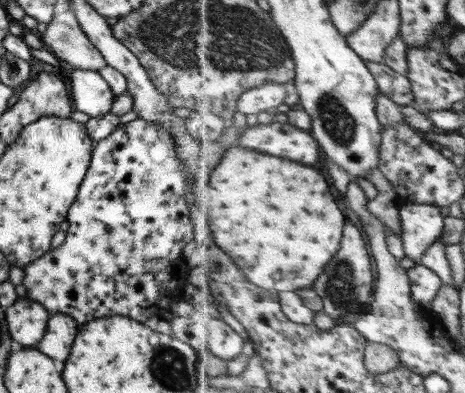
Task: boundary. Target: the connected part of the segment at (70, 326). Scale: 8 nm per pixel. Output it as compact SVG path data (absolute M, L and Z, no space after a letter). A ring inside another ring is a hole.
M64 313L49 315L43 339L39 341L39 345L35 345L37 351L45 353L53 361L63 361L69 355L77 327L76 321Z

